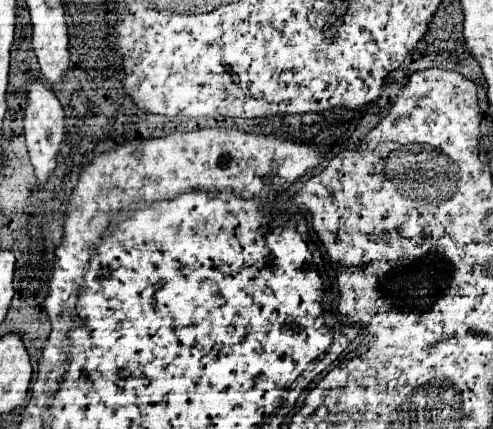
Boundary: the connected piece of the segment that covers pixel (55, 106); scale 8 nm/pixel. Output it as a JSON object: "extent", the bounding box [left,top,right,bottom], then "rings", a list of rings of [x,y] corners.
{"extent":[23,82,65,186],"rings":[[[31,82],[27,86],[29,92],[29,102],[27,102],[27,110],[25,110],[25,122],[23,122],[23,130],[25,130],[25,140],[27,140],[27,150],[31,156],[31,164],[35,168],[35,176],[39,186],[43,186],[49,176],[55,172],[57,168],[57,156],[59,156],[59,148],[65,140],[65,114],[63,108],[57,100],[57,96],[53,94],[53,90],[49,90],[43,82]]]}

